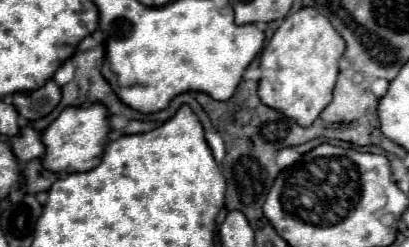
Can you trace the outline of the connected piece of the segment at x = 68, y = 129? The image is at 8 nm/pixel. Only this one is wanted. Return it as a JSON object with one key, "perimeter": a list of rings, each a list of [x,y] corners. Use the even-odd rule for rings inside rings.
{"perimeter":[[[91,104],[87,108],[73,108],[73,106],[65,108],[43,132],[43,144],[45,144],[43,168],[57,174],[93,170],[101,162],[103,148],[107,144],[107,134],[109,134],[109,124],[107,124],[105,106]]]}

